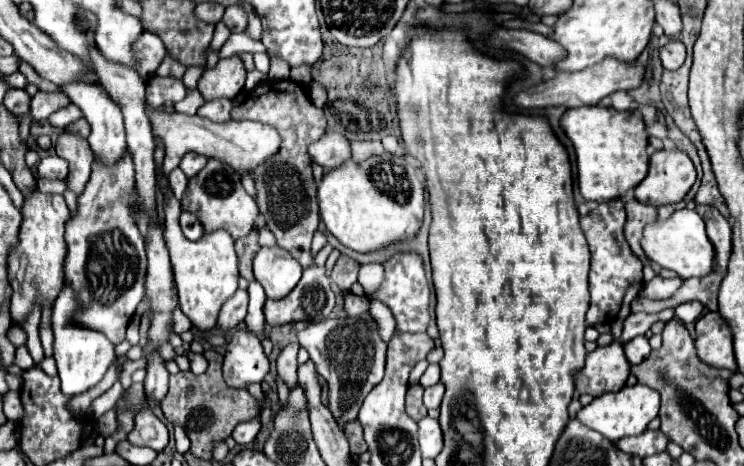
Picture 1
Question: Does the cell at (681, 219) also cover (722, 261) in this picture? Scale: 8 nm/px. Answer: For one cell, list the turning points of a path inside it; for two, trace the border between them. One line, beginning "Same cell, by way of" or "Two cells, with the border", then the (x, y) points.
Two cells, with the border (695, 210), (702, 217), (702, 220), (704, 220), (708, 238), (712, 241), (712, 244), (715, 248), (715, 271)

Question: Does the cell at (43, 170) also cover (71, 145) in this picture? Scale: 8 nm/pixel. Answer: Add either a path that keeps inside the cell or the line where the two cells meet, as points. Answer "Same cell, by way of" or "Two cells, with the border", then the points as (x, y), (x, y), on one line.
Two cells, with the border (53, 153), (69, 162), (69, 176), (67, 177), (67, 179)

